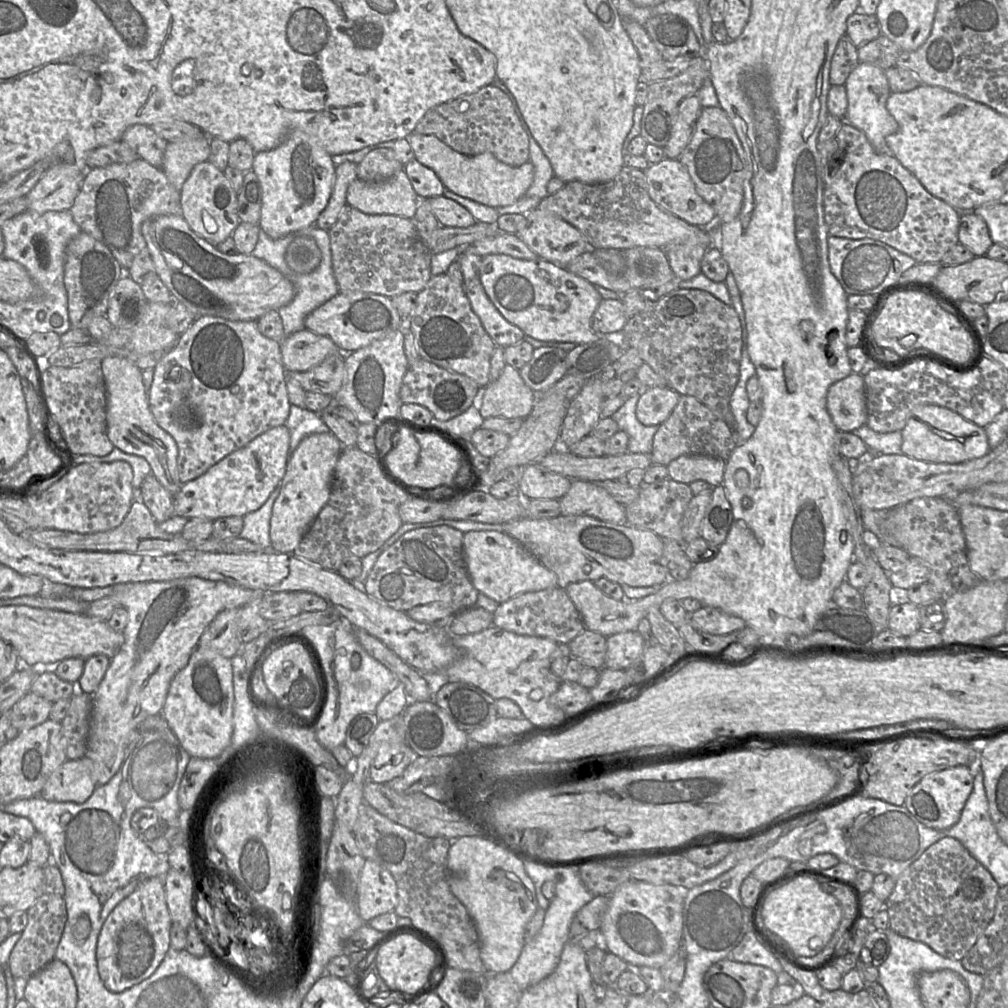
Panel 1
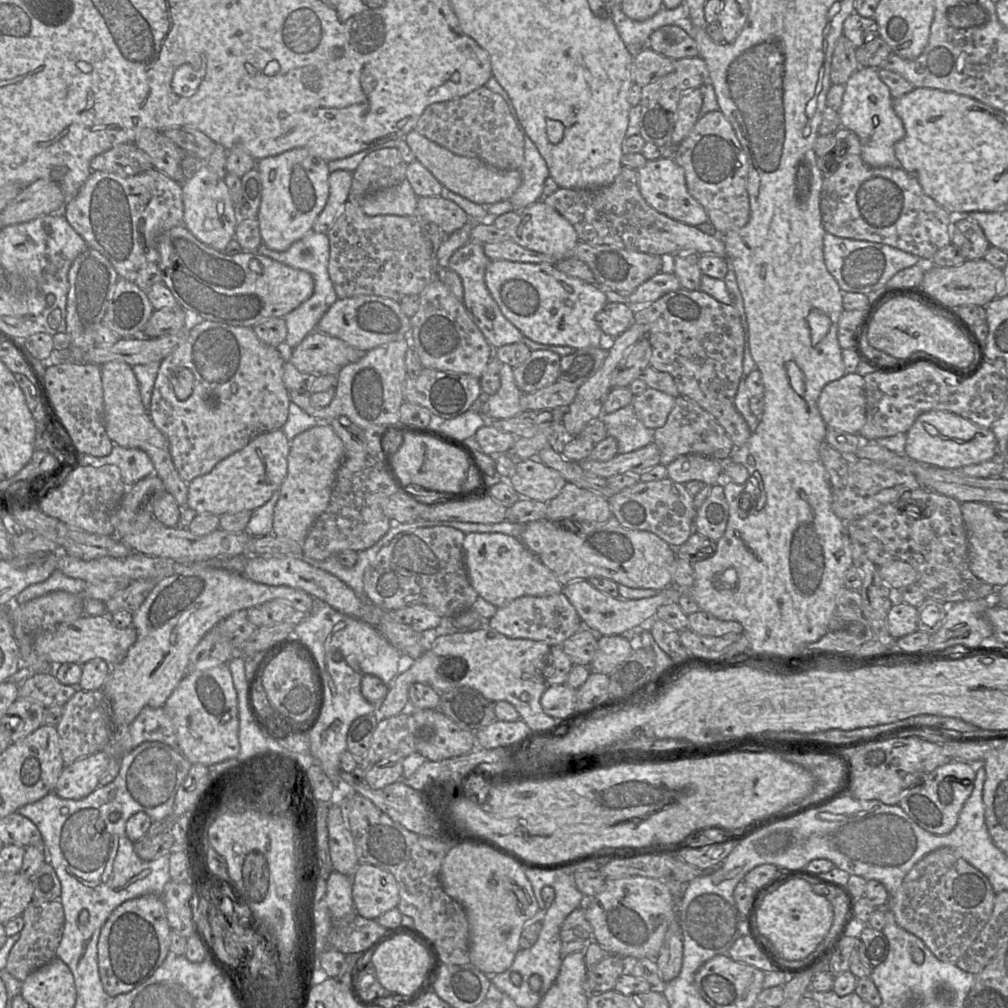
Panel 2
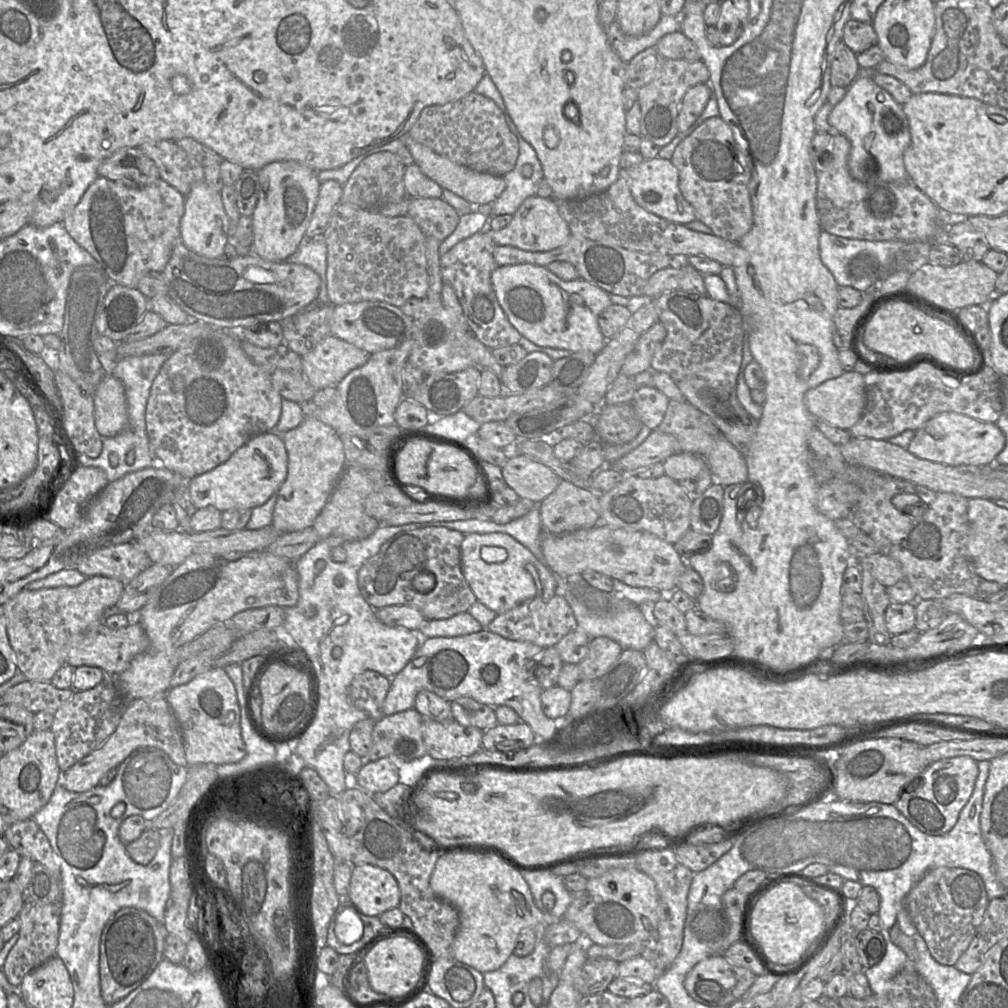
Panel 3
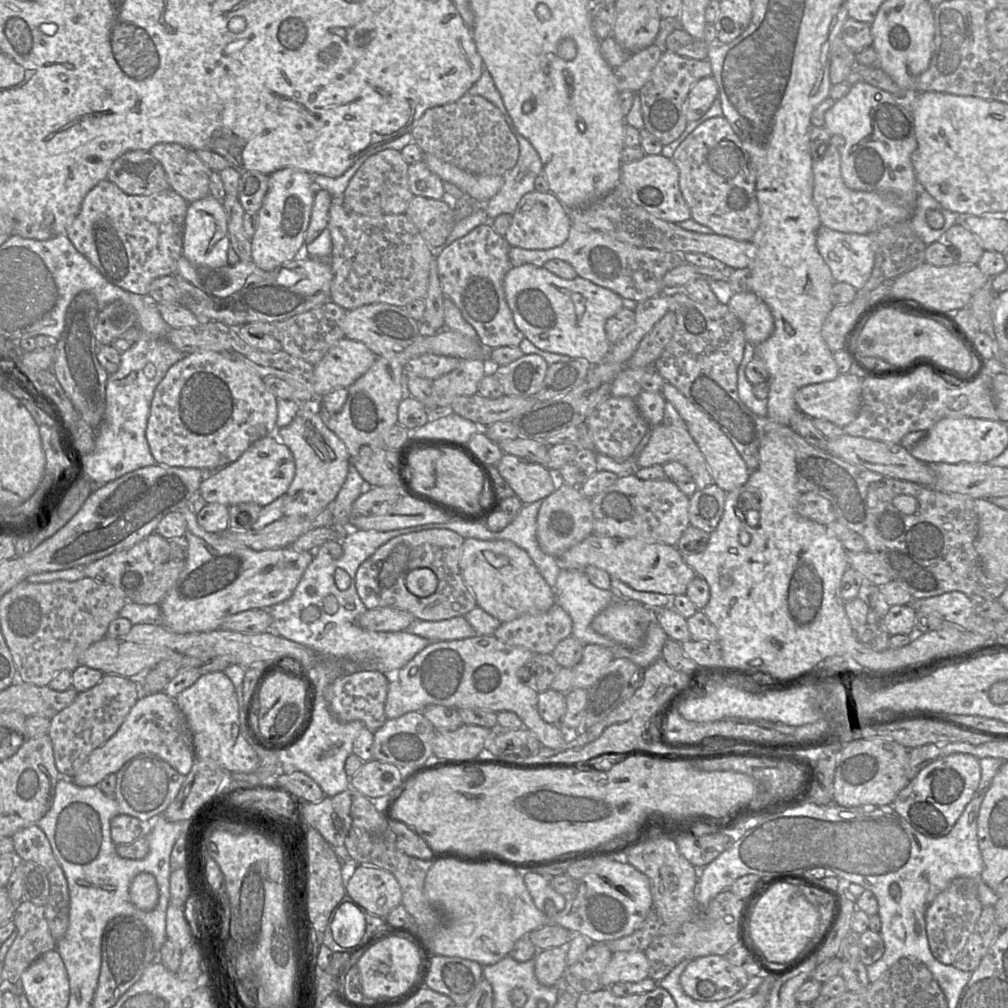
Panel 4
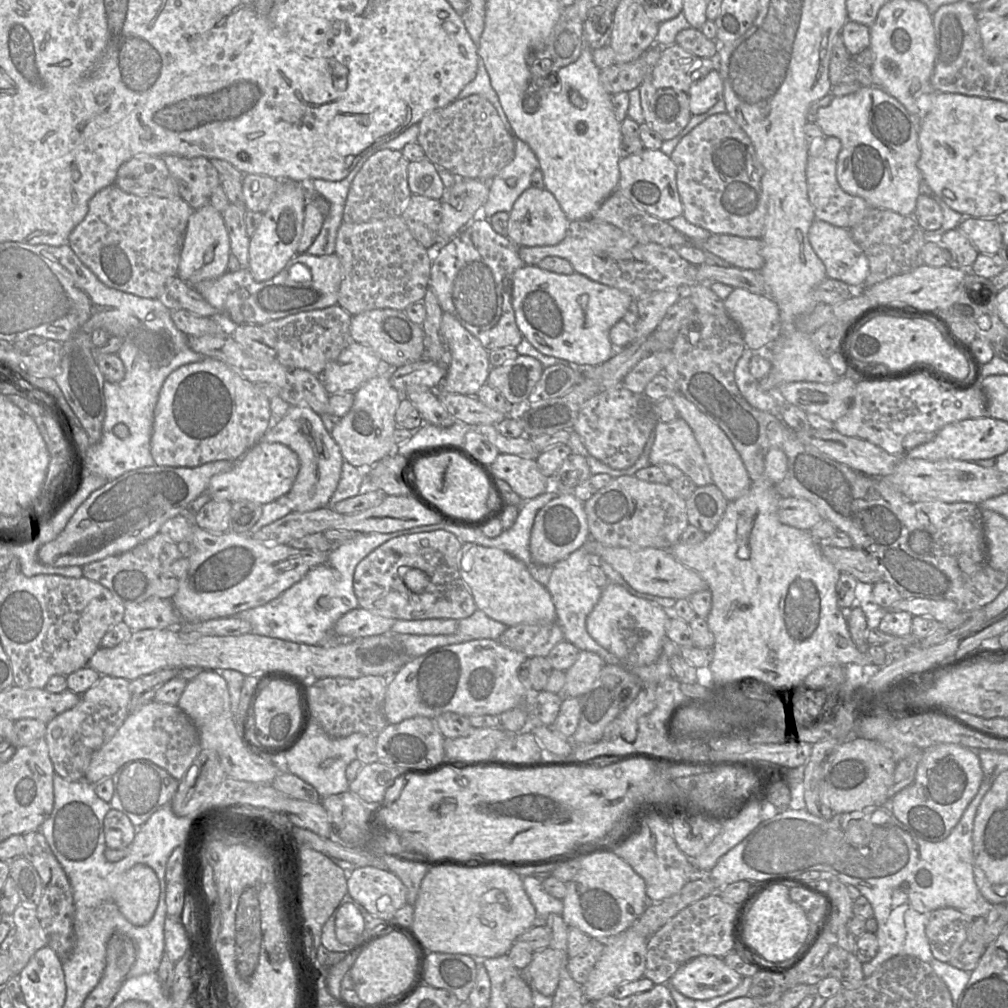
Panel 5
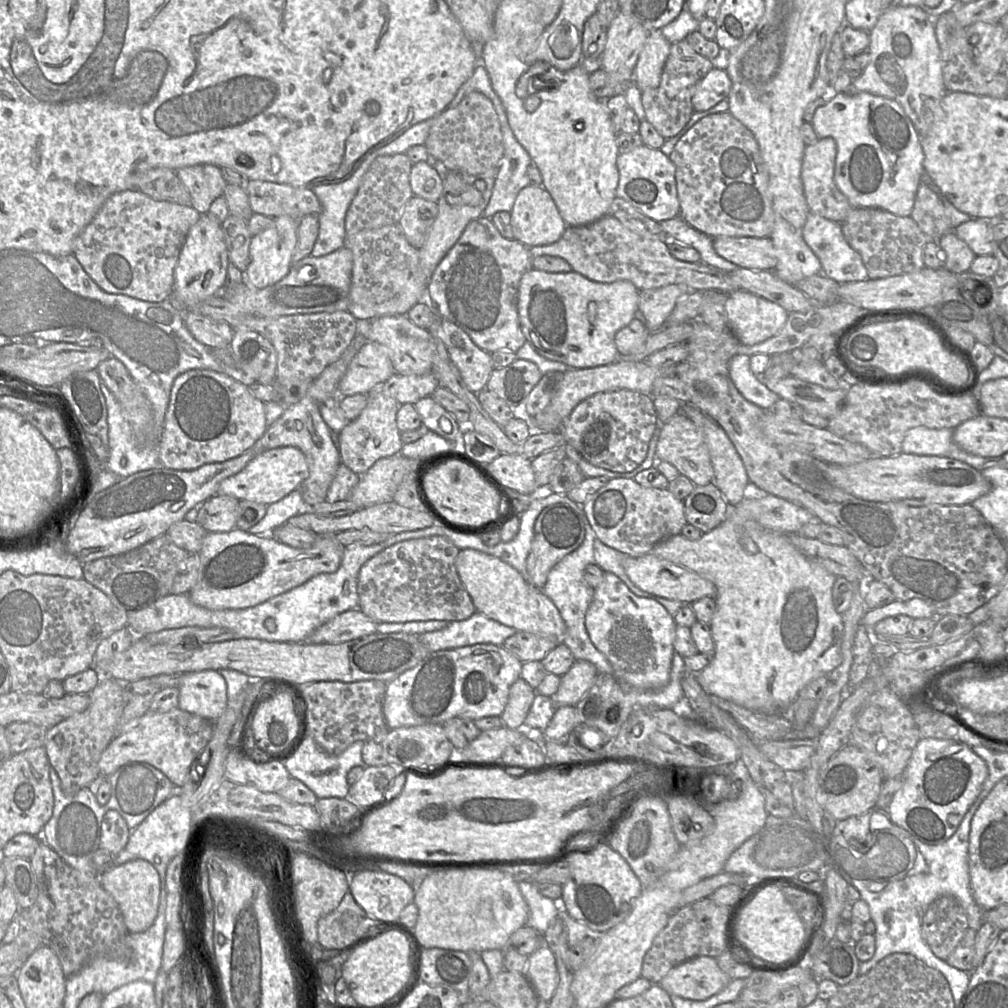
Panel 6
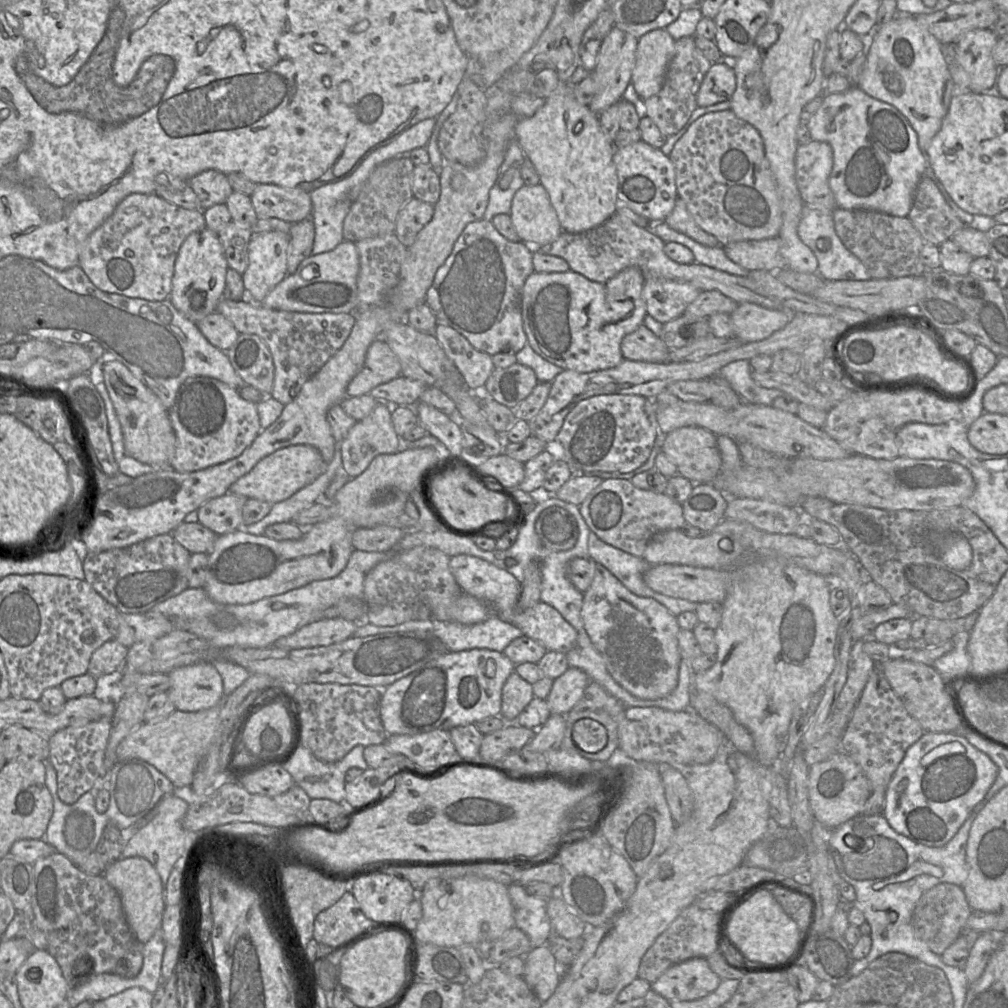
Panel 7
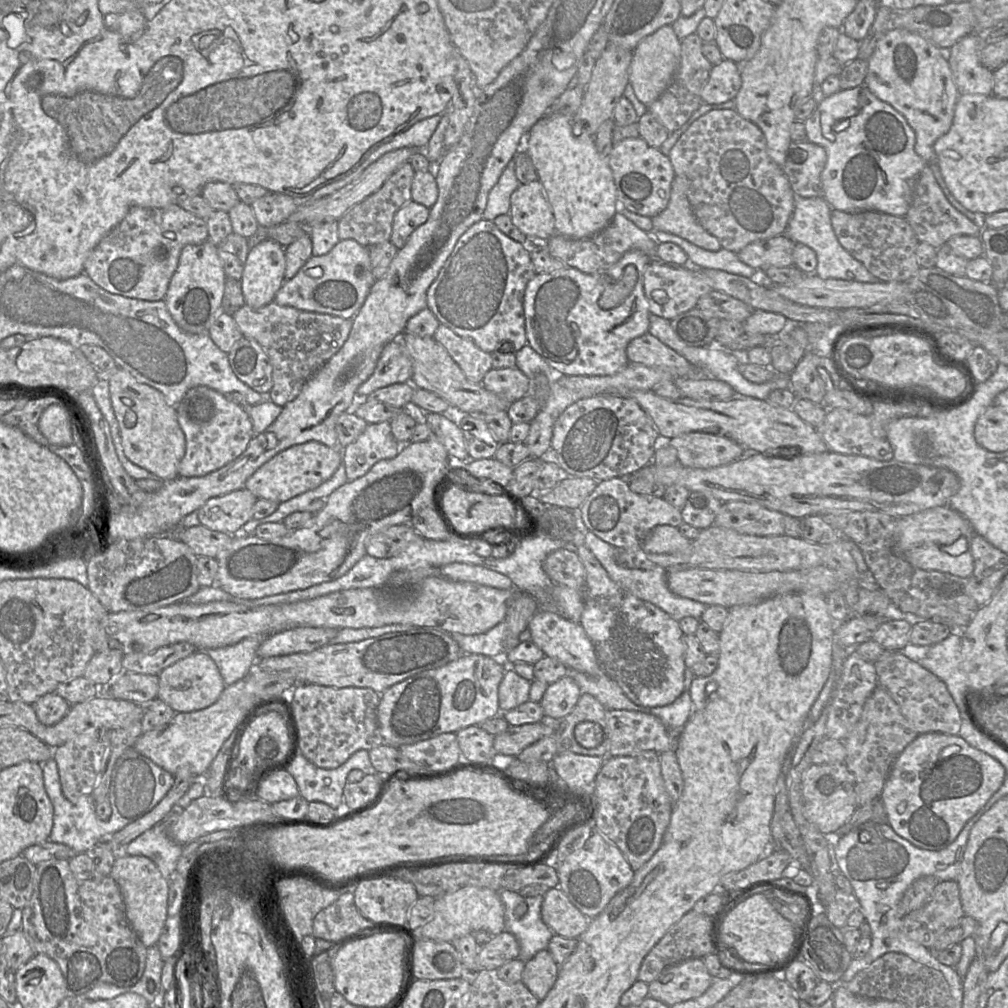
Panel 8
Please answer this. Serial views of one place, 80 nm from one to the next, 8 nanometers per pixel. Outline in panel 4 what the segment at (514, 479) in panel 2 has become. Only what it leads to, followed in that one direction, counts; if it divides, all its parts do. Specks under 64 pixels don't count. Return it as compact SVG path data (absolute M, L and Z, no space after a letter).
M504 453L495 466L523 505L542 501L557 489L556 472L536 462Z

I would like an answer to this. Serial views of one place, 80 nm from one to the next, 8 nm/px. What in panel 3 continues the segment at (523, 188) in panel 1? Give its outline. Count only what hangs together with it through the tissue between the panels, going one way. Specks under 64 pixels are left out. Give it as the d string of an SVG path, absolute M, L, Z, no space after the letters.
M409 135L405 137L404 145L406 145L411 152L414 163L420 167L426 176L437 182L443 189L450 190L472 205L493 203L506 188L506 182L503 176L477 172L466 166L455 163L449 158L416 142Z

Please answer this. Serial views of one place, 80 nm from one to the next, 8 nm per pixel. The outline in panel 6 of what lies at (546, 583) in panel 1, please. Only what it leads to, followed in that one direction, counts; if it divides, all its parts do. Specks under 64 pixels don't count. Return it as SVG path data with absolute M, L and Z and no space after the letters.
M471 548L460 550L455 565L476 611L517 631L525 631L563 642L566 625L556 606L542 589L528 583L512 566Z

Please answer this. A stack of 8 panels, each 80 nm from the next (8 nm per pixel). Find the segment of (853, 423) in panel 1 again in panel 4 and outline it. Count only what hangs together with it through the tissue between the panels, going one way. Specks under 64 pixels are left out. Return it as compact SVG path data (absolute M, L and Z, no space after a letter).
M846 373L832 381L804 386L794 398L798 410L811 419L827 420L843 428L857 417L861 393L862 379Z

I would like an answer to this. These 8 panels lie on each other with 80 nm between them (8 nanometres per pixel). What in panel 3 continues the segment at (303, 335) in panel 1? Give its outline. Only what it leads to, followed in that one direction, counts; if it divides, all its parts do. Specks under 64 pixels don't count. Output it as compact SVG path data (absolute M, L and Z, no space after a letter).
M332 335L302 357L303 373L316 391L336 387L353 369L363 366L371 354Z

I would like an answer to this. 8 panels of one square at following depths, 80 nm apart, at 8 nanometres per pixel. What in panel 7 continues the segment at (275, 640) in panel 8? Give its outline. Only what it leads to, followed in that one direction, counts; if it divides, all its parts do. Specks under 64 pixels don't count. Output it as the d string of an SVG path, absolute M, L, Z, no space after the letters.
M325 618L278 639L273 645L284 649L329 646L352 637L359 622L344 618Z

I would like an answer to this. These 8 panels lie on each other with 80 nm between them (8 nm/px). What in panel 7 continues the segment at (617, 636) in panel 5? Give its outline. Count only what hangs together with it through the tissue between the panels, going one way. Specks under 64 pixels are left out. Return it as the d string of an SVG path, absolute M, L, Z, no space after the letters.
M595 563L594 578L583 593L581 618L609 673L632 695L654 700L676 688L682 660L678 648L681 628L665 606L653 598L635 595L603 565Z

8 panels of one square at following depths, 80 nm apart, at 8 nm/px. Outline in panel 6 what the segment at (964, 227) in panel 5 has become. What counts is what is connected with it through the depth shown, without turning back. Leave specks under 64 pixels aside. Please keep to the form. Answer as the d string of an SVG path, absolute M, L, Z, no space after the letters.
M971 218L953 230L976 256L992 255L994 252L993 228L985 220L989 219Z

